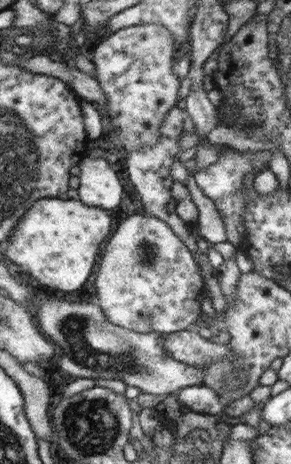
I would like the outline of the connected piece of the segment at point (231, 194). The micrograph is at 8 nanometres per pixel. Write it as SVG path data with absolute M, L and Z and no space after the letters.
M227 148L226 156L222 154L215 163L203 168L201 172L193 175L196 186L201 190L205 197L209 198L217 210L223 226L225 227L226 242L231 243L237 250L239 249L240 242L244 237L244 226L242 225L243 214L245 213L245 204L247 204L246 194L243 188L243 177L245 174L250 173L253 178L258 173L253 171L254 165L250 157L245 157L245 150L243 152L236 152L233 149Z

